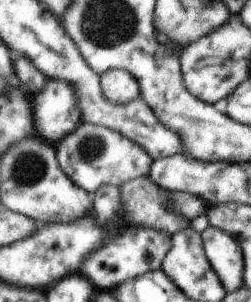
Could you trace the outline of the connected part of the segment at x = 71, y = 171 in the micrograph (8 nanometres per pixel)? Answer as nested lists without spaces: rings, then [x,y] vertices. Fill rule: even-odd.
[[[80,122],[70,135],[57,143],[55,150],[60,169],[78,187],[91,194],[102,185],[121,186],[128,181],[148,176],[153,162],[146,149],[140,147],[140,143],[134,143],[114,129],[88,122]]]

